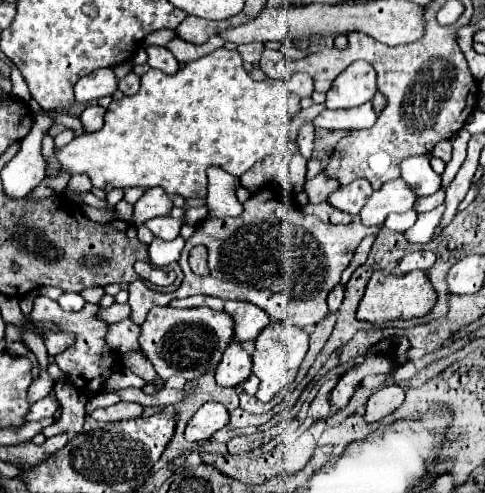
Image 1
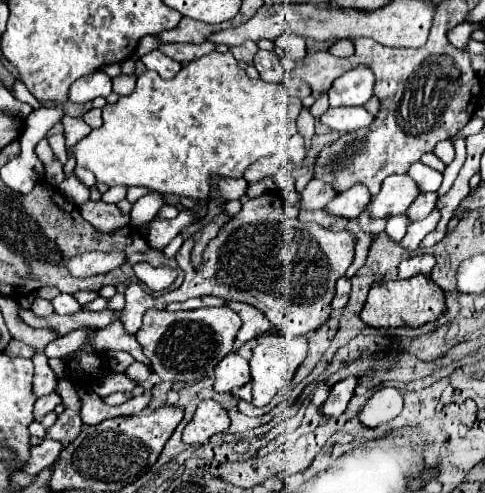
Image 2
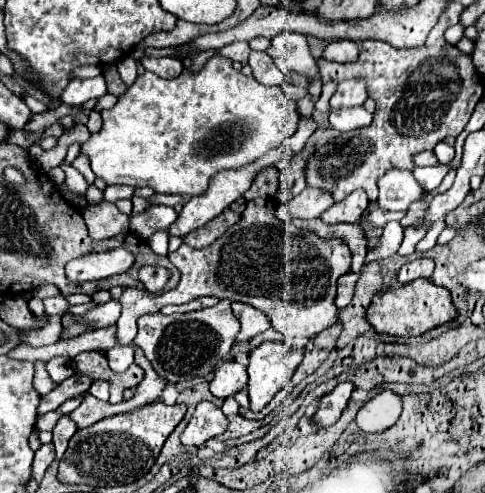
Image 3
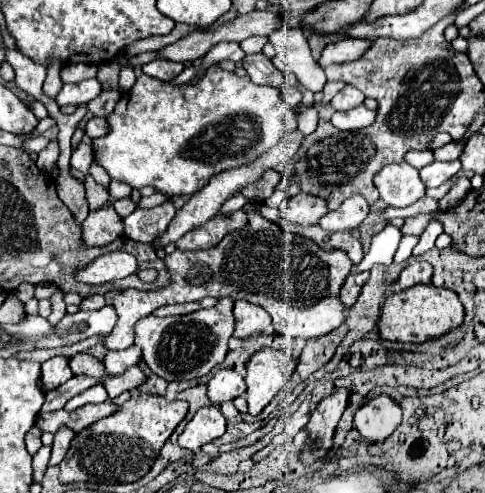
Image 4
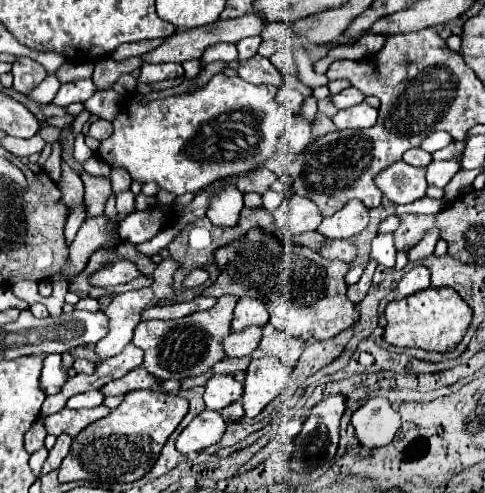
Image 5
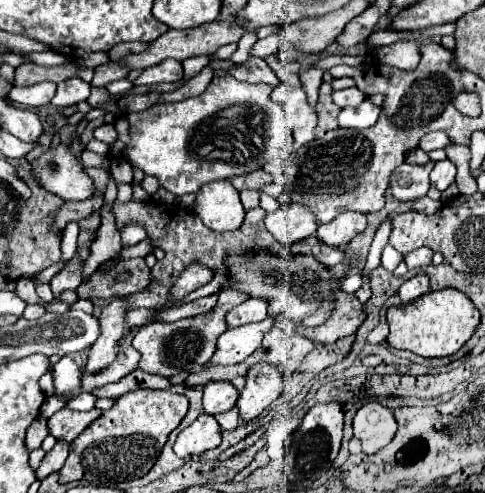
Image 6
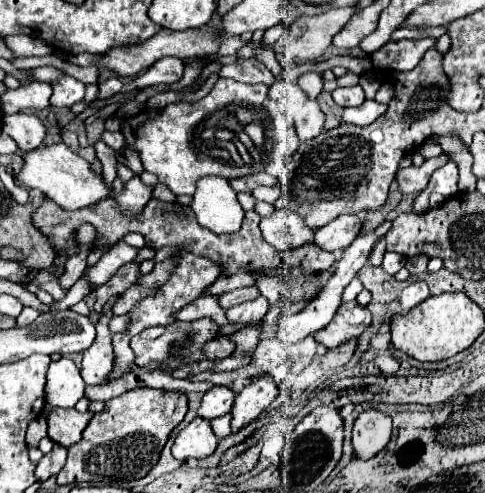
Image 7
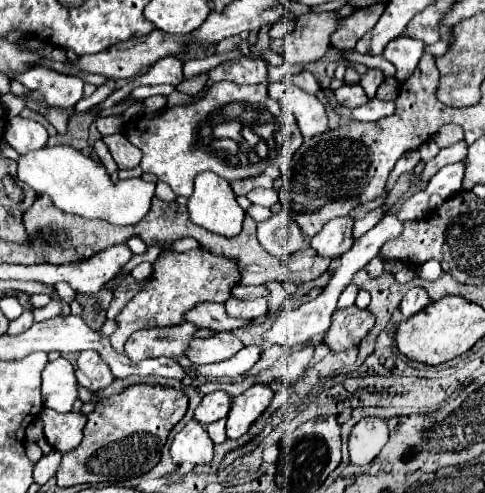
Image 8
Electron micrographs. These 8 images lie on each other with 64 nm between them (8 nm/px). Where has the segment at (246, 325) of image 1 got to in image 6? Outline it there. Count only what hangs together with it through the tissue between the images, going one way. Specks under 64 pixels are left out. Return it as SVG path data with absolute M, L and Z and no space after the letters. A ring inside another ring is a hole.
M248 298L240 306L232 308L226 316L226 326L228 328L238 328L242 324L250 322L262 322L268 316L268 302L260 298Z

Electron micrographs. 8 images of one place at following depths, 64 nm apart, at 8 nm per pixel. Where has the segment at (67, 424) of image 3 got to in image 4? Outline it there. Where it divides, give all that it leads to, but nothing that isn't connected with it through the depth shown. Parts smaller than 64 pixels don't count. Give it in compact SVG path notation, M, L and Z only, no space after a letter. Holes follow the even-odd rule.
M60 428L60 432L54 436L54 444L52 444L52 456L50 456L50 462L48 466L56 466L62 462L62 458L66 456L68 452L68 446L72 442L74 434L70 428Z

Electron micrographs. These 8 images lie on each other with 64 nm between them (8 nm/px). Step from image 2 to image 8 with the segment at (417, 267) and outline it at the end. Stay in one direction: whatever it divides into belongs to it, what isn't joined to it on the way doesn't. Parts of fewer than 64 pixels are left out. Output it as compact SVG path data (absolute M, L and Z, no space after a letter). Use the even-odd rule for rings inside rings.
M412 288L408 290L408 294L404 296L402 304L400 304L400 312L404 314L404 318L410 318L414 316L416 312L422 312L426 306L428 306L430 298L428 294L424 292L424 288Z

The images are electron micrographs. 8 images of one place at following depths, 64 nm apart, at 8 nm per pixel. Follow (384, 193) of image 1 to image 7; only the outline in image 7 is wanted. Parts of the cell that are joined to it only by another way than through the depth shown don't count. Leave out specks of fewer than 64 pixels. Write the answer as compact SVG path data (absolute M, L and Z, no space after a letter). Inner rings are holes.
M442 152L438 158L426 160L420 168L410 166L410 168L398 170L396 180L398 180L398 184L400 184L402 194L404 194L404 196L420 194L420 192L426 188L426 184L428 184L428 180L430 180L432 172L434 172L436 168L440 168L440 166L442 166L444 162L448 162L448 160L450 160L450 156L448 156L446 152Z

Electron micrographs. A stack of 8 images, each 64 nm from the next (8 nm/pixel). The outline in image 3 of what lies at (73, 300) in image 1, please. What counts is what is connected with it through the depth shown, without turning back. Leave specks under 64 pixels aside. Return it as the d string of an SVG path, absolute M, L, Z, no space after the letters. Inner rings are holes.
M54 296L54 298L46 298L44 300L44 314L52 316L52 314L66 314L70 308L70 304L66 302L64 296Z

